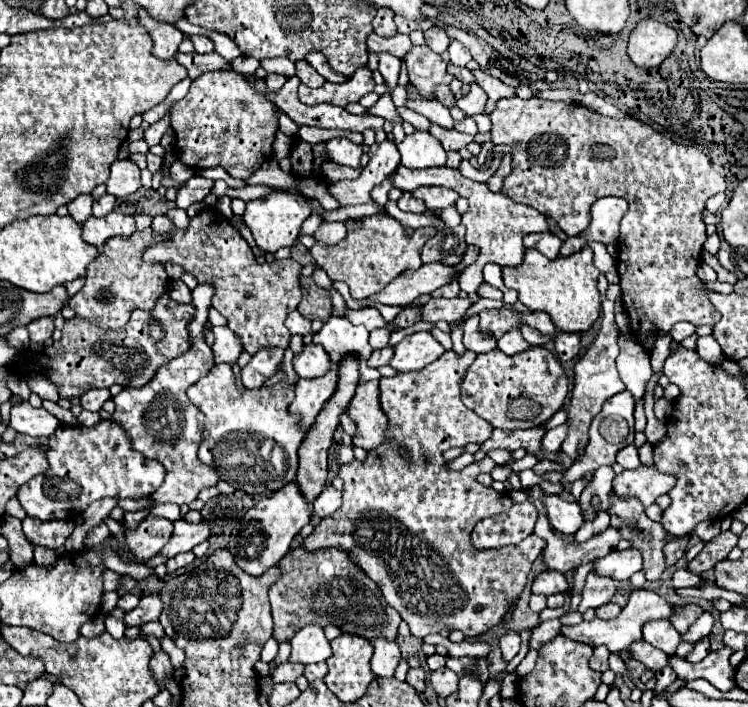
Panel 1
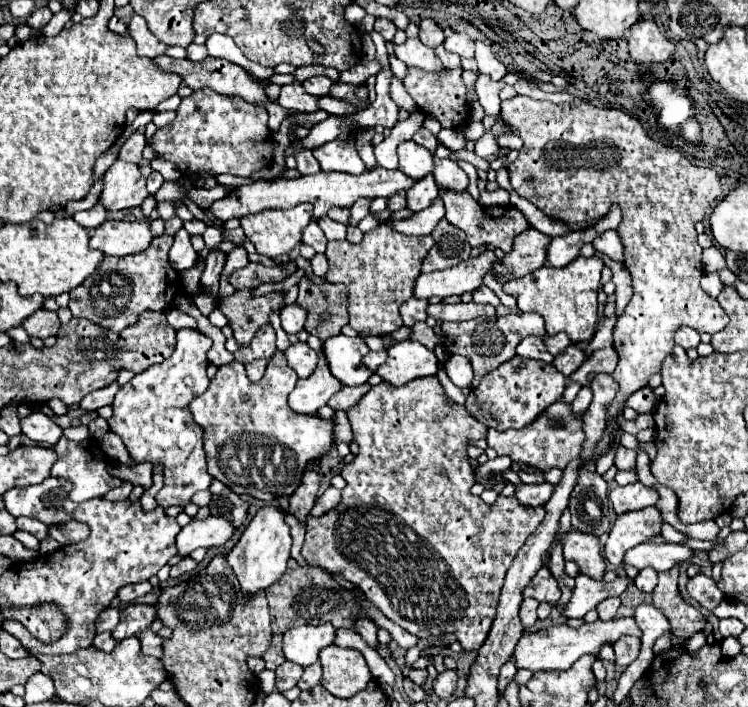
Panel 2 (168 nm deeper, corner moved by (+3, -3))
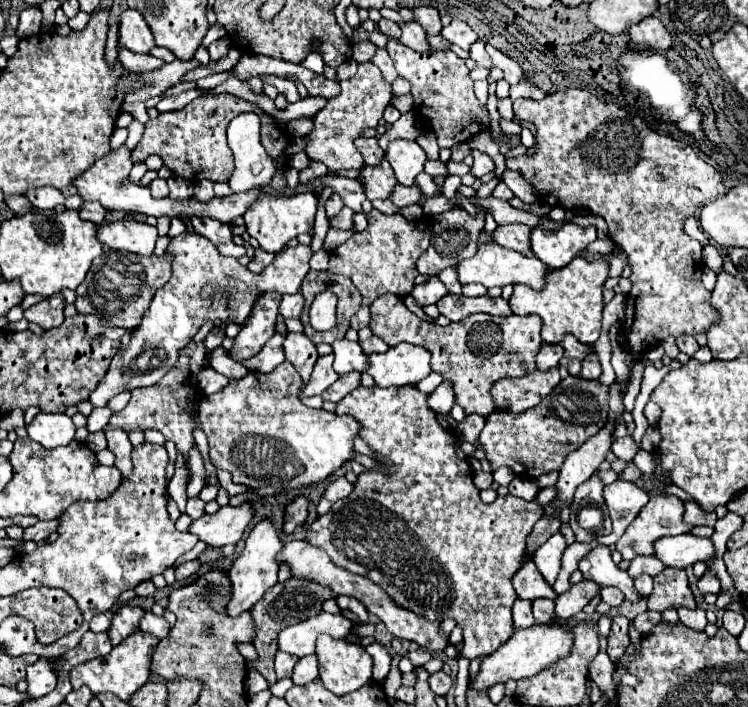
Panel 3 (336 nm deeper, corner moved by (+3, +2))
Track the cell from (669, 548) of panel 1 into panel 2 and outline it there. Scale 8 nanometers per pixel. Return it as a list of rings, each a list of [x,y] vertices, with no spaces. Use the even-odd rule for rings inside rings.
[[[678,568],[658,572],[658,586],[652,592],[652,604],[670,620],[674,636],[688,640],[696,632],[704,630],[706,618],[702,612],[684,602],[678,592]]]

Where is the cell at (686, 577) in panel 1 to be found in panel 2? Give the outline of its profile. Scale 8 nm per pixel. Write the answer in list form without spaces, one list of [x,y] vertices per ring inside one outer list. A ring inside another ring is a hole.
[[[698,574],[698,576],[690,578],[690,582],[688,582],[688,592],[690,592],[690,596],[692,596],[700,606],[704,606],[704,608],[710,610],[710,612],[724,600],[724,594],[722,594],[720,588],[716,586],[716,582],[714,582],[710,576],[704,576],[704,574]]]

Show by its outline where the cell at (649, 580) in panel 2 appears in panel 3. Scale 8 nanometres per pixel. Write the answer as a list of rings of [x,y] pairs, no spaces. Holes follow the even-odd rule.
[[[642,573],[642,575],[634,581],[634,585],[636,585],[636,589],[638,589],[638,593],[640,593],[642,597],[648,597],[650,591],[652,591],[652,577],[646,575],[646,573]]]

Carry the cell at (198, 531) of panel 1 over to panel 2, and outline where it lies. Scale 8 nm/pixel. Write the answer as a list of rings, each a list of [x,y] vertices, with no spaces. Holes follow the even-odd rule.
[[[210,516],[206,520],[190,520],[188,526],[184,526],[176,538],[178,554],[188,556],[196,548],[214,548],[222,546],[234,536],[234,526],[228,518]]]

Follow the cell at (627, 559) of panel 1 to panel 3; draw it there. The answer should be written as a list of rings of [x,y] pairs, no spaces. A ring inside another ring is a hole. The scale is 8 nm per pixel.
[[[676,535],[660,537],[654,541],[654,557],[660,559],[666,567],[684,569],[696,561],[708,561],[714,555],[710,539],[700,539],[694,535]]]

